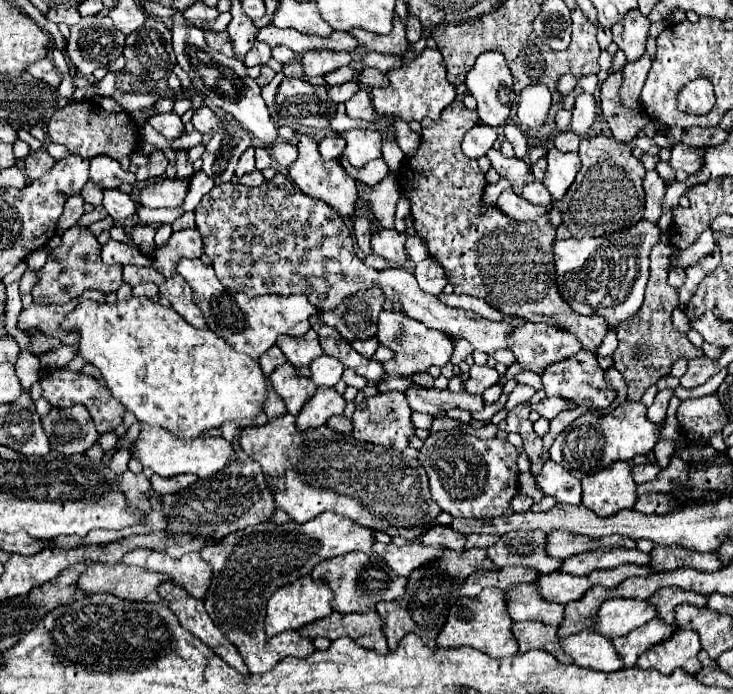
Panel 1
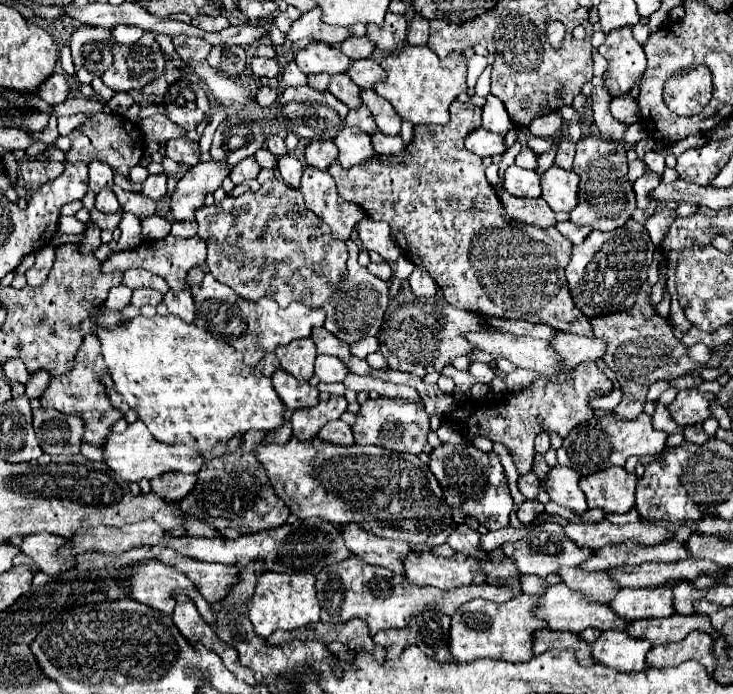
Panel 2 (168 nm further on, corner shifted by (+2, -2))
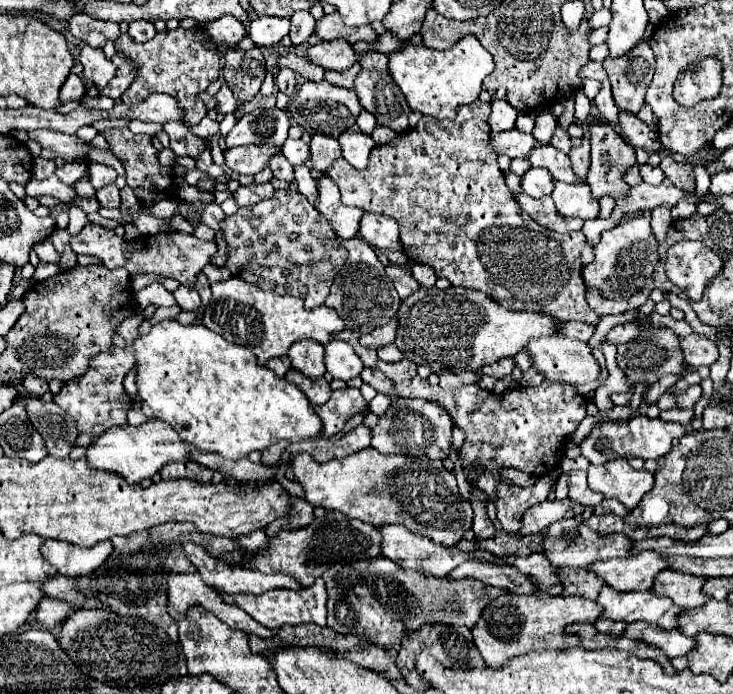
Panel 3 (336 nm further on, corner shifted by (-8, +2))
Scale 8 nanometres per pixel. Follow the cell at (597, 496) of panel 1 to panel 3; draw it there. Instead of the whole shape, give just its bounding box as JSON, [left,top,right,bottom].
[589,458,653,510]

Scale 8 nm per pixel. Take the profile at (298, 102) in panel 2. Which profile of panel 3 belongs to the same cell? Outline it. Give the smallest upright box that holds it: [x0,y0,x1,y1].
[287,80,361,138]

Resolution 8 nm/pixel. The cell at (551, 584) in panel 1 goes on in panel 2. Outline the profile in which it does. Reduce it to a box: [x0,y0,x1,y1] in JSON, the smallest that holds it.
[559,566,621,604]

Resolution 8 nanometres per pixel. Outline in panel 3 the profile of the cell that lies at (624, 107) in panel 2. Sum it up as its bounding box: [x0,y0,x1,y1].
[619,110,661,152]

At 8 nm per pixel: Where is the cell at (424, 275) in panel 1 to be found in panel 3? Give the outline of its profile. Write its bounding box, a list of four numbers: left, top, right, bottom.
[411,264,437,288]

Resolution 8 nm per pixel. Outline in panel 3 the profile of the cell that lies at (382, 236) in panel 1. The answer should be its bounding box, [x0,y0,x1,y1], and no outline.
[361,212,401,252]

